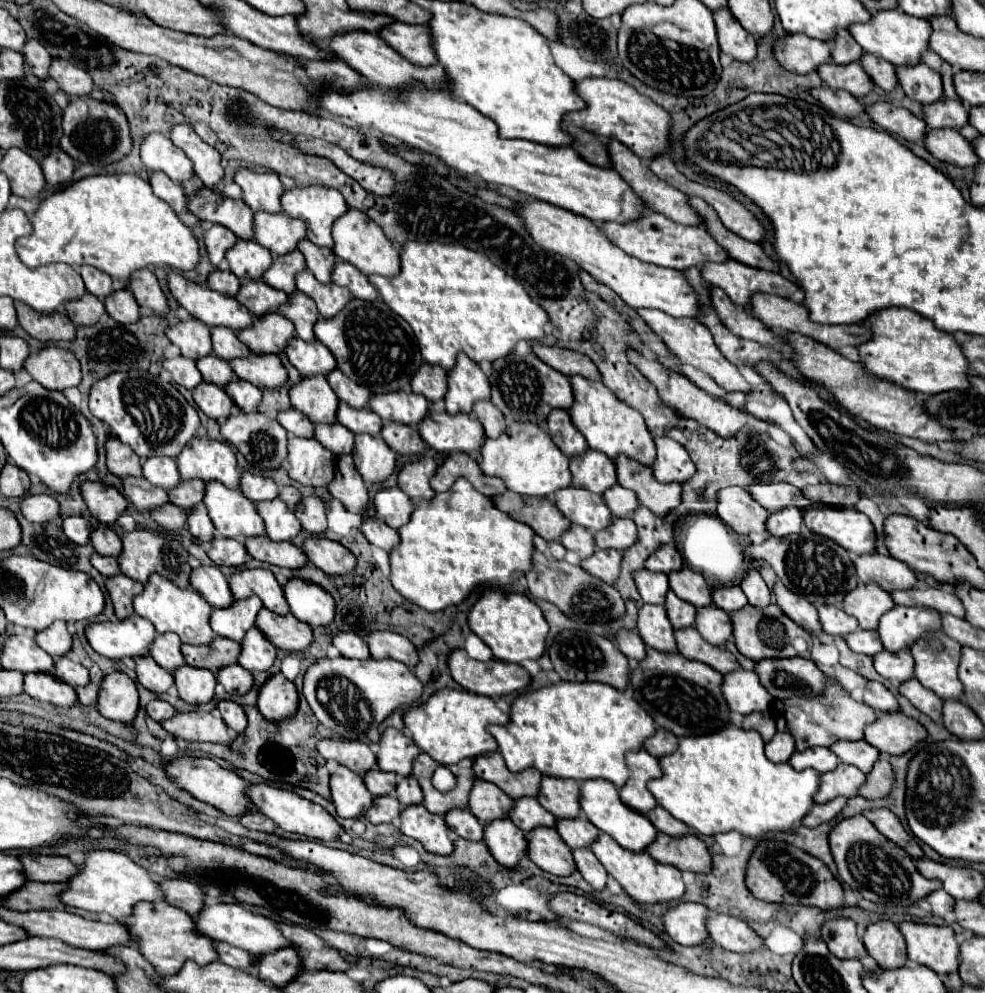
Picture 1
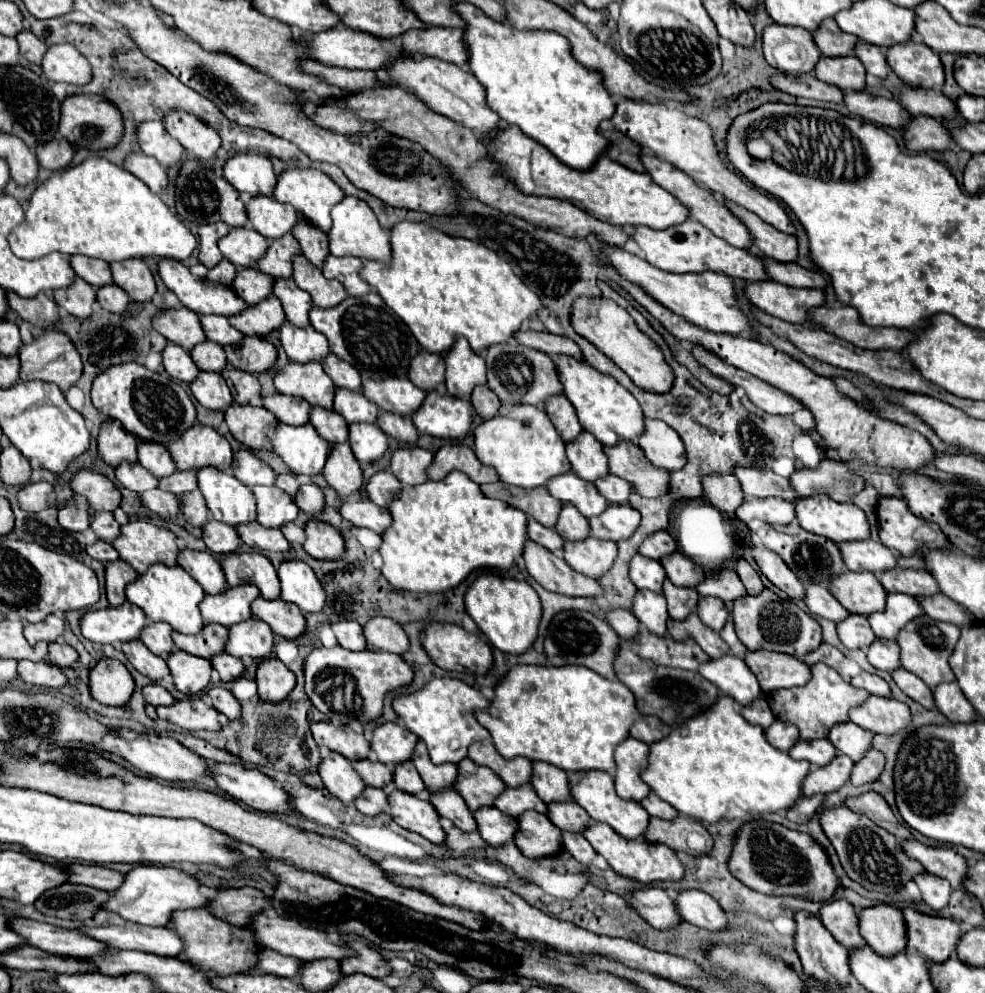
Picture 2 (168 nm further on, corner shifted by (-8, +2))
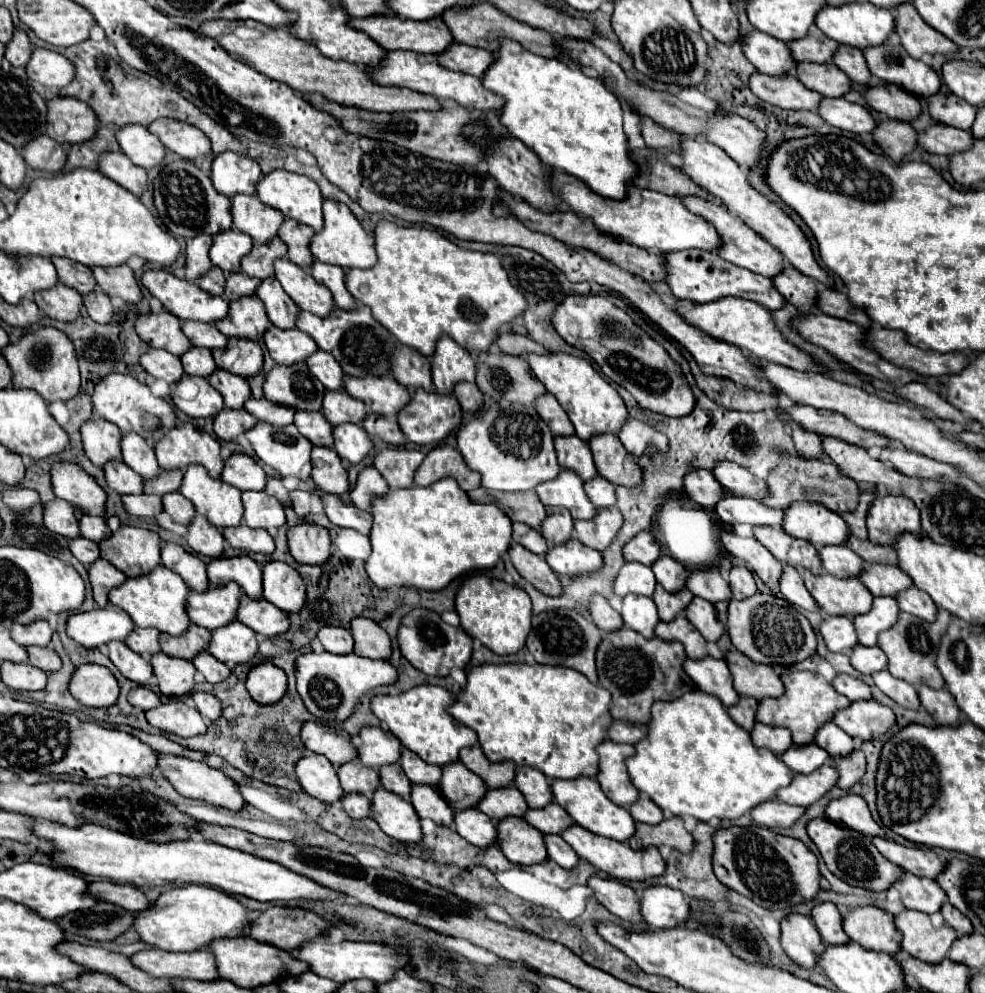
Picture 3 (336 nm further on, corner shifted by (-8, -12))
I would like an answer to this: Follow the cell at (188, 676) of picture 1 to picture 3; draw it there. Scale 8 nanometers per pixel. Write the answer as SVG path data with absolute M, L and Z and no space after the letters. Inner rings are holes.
M158 652L150 660L154 676L158 678L160 692L164 696L184 696L194 686L194 664L190 660L172 658L164 652Z

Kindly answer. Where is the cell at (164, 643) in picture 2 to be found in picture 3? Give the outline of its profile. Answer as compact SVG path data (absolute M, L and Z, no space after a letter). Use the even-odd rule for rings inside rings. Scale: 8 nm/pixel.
M134 628L134 630L126 636L124 644L126 644L130 650L138 652L144 660L150 660L152 654L160 652L158 634L160 634L160 632L154 630L154 628Z

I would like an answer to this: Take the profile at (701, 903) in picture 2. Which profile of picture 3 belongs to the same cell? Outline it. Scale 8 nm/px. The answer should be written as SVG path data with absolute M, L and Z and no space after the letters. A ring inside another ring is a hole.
M648 886L638 894L640 914L650 928L674 928L690 916L682 892L668 886Z

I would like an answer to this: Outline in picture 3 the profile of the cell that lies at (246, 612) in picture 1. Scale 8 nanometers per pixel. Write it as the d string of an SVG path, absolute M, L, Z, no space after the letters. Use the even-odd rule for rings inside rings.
M228 582L220 588L208 588L204 592L190 590L186 598L186 612L190 622L214 630L216 626L226 626L226 622L236 620L234 610L238 608L238 598L242 590L238 584Z

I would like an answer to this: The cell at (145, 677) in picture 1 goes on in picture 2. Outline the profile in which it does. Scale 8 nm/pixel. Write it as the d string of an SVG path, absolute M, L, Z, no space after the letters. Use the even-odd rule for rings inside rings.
M134 640L134 644L124 644L122 652L132 662L132 666L140 674L148 676L152 682L158 682L158 680L162 680L164 676L170 674L166 660L160 658L160 656L154 656L150 650L146 650L140 640Z

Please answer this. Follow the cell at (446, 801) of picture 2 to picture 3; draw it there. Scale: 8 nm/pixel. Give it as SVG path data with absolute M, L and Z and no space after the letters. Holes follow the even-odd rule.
M414 784L410 792L410 802L420 818L430 818L442 826L452 826L454 812L450 810L450 806L436 788Z

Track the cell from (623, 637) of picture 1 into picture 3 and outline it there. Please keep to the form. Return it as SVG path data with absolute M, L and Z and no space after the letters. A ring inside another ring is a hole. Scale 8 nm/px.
M600 594L590 596L590 616L592 622L602 630L602 632L614 632L622 628L622 618L620 614L608 604L608 600Z

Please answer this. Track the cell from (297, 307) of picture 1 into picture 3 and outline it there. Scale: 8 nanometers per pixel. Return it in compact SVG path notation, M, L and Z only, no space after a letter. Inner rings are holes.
M266 278L260 282L256 288L256 296L264 302L266 314L270 322L282 330L294 328L296 316L298 316L298 306L292 302L292 298L284 292L280 282L276 278Z

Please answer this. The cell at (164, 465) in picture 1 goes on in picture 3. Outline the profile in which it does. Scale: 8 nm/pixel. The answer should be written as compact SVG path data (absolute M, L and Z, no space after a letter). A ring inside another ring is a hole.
M130 432L122 434L120 450L122 450L122 460L142 478L154 478L154 474L158 474L160 466L158 460L154 458L154 450L152 446L146 444L142 436Z

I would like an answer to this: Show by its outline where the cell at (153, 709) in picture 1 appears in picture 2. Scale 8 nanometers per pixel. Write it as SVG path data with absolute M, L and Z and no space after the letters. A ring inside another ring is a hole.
M158 684L146 686L146 688L142 690L142 694L144 694L146 702L152 704L152 706L156 706L156 708L158 708L158 706L172 706L172 704L174 704L172 694L170 694L168 690L164 690L162 686L158 686Z

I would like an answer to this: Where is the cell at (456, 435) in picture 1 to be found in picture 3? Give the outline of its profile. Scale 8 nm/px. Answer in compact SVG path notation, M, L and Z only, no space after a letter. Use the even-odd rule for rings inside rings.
M416 388L410 402L400 408L398 412L398 424L400 430L406 434L406 438L414 444L438 444L442 442L452 430L456 430L462 422L462 410L458 406L458 400L452 394L436 394L428 392L424 388Z

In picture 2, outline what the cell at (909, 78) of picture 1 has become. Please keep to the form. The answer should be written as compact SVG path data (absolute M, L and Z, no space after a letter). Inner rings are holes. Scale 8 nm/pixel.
M896 44L886 52L890 68L912 88L936 88L944 84L944 66L926 44Z

